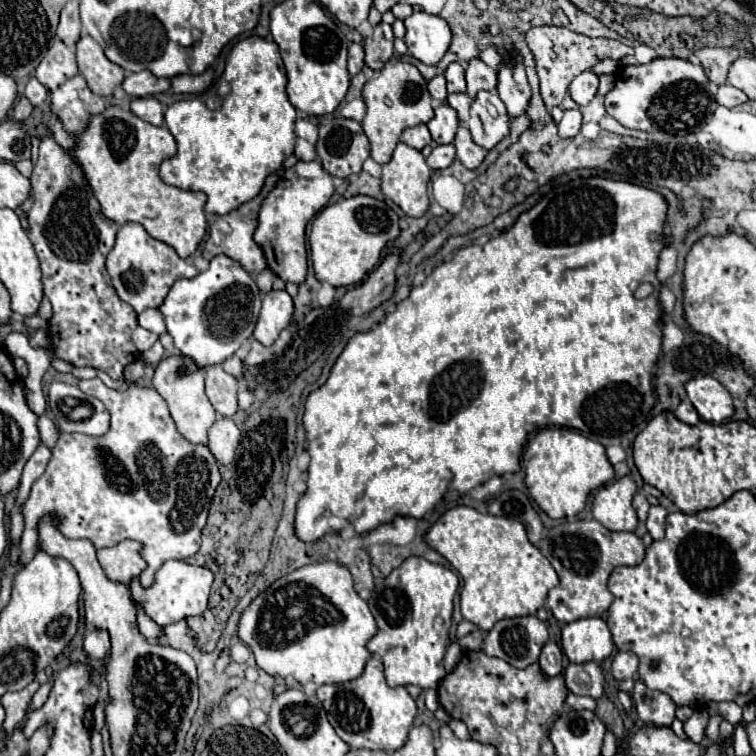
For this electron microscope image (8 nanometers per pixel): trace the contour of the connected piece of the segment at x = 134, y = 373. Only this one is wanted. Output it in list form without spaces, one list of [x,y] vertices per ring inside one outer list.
[[[135,360],[125,366],[125,382],[135,382],[143,376],[143,362]]]

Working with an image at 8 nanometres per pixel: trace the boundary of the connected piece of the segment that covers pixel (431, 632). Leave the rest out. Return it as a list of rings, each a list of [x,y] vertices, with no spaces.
[[[417,556],[407,558],[379,586],[375,586],[369,608],[379,630],[367,642],[367,648],[381,656],[385,664],[385,678],[391,688],[409,684],[423,690],[437,688],[447,676],[443,656],[449,644],[453,598],[457,590],[459,578],[455,572]]]

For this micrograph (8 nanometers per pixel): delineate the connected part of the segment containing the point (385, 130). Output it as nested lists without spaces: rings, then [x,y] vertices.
[[[389,60],[387,66],[377,74],[377,78],[369,80],[363,86],[363,100],[367,112],[361,126],[371,142],[371,158],[379,164],[387,164],[391,160],[391,154],[405,128],[427,124],[435,116],[433,98],[427,90],[427,80],[413,64],[401,60]]]

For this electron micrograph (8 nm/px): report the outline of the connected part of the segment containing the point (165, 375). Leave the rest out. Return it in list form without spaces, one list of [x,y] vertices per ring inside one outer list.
[[[181,354],[169,356],[157,364],[151,384],[165,398],[169,412],[177,424],[177,430],[193,444],[207,444],[207,430],[215,422],[217,414],[205,394],[203,370],[199,366],[195,366],[195,362],[191,362],[191,358],[187,358],[187,356],[181,356]]]

